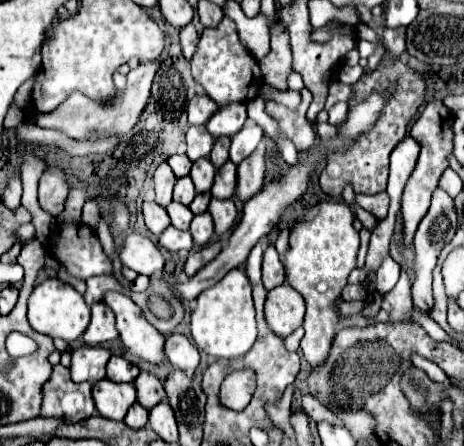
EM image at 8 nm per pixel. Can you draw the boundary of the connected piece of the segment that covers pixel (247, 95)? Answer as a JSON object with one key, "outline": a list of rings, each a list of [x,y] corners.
{"outline":[[[224,17],[212,36],[200,38],[198,48],[192,56],[192,78],[218,106],[226,106],[232,102],[250,102],[258,94],[262,84],[260,66],[240,44],[236,25],[230,18]]]}

